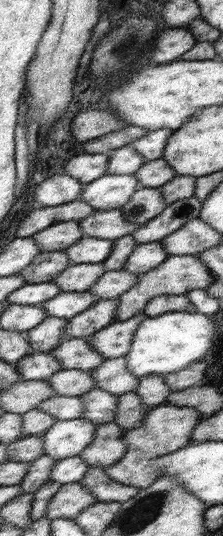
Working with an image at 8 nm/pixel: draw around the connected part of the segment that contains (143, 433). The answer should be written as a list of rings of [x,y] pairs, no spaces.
[[[165,404],[151,408],[143,417],[141,427],[125,431],[123,440],[127,447],[124,457],[115,463],[115,466],[103,468],[104,471],[117,483],[139,490],[149,487],[162,475],[162,471],[153,461],[161,460],[169,456],[169,453],[179,452],[179,449],[191,444],[191,433],[202,418],[199,411],[193,407],[176,407]]]

